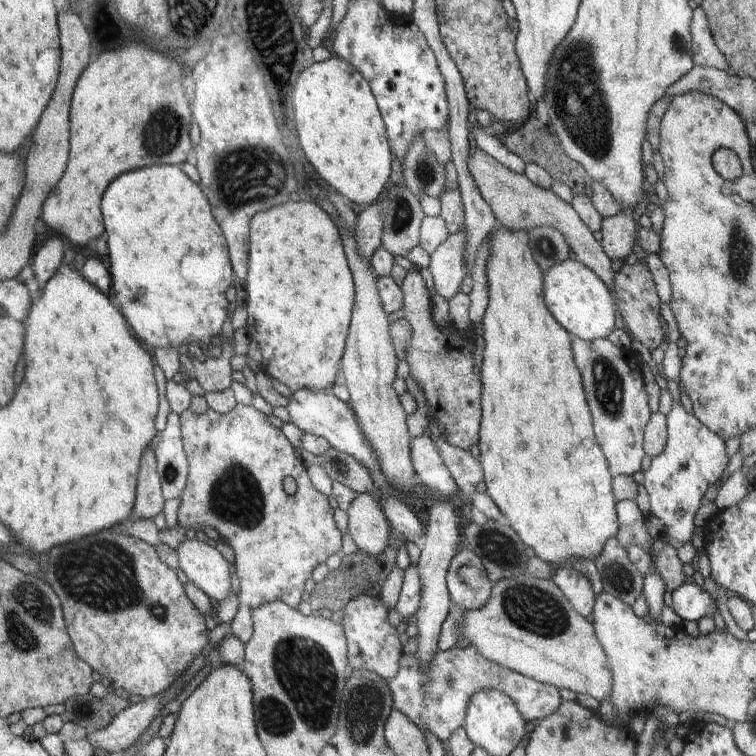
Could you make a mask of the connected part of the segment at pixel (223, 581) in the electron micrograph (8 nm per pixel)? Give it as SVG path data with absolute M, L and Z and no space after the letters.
M197 538L186 539L176 549L179 568L214 603L222 602L235 588L235 574L224 556Z

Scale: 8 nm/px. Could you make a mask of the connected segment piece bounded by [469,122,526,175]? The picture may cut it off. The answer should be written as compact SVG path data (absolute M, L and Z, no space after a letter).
M478 122L470 124L469 128L469 133L472 132L472 134L474 134L478 147L486 151L493 159L496 159L506 168L518 174L523 174L526 163L518 155L510 152L506 148L506 145L500 142L500 137L489 134L488 129L484 129Z

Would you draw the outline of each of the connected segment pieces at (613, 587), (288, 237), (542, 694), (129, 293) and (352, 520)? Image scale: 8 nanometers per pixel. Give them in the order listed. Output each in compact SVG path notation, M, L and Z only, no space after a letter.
M616 537L608 539L604 543L603 551L593 561L604 583L603 591L632 606L642 593L644 576L636 570L627 555L627 550L618 542L618 539Z
M312 200L308 202L288 202L282 206L276 206L268 212L262 212L258 216L252 218L250 222L250 250L248 261L248 276L245 280L247 290L246 310L248 313L248 326L256 330L254 336L249 336L250 340L259 344L262 353L262 370L271 378L276 378L278 382L282 382L284 386L288 386L295 393L300 389L308 389L311 391L330 391L332 386L340 382L340 359L345 351L345 342L348 336L349 326L351 323L351 310L355 297L355 282L347 261L347 256L343 247L342 237L338 227L334 224L330 215L326 213Z
M502 668L502 693L515 702L526 722L540 722L554 714L561 705L558 689Z
M158 165L134 170L134 172L128 172L128 174L122 174L120 178L116 178L104 191L101 204L103 223L106 227L106 238L108 238L106 242L109 245L109 255L105 257L105 261L108 263L112 288L118 302L120 302L123 317L126 319L128 326L132 326L134 329L135 336L142 340L144 344L156 349L178 348L182 344L190 345L192 342L205 347L211 345L212 340L220 336L222 326L225 326L224 322L226 322L226 316L229 313L229 302L226 299L225 292L230 286L234 285L234 282L227 242L220 225L215 221L206 195L176 166Z
M358 493L346 512L348 530L358 551L378 556L388 546L390 524L374 495Z

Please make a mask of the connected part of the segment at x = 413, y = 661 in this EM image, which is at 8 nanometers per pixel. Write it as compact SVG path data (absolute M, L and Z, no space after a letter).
M474 645L465 648L452 647L447 651L436 651L423 667L419 665L417 654L402 653L399 660L399 674L387 680L391 690L394 708L398 709L408 720L415 722L424 733L430 733L442 742L459 728L463 728L468 703L478 691L498 688L498 664L484 658Z

